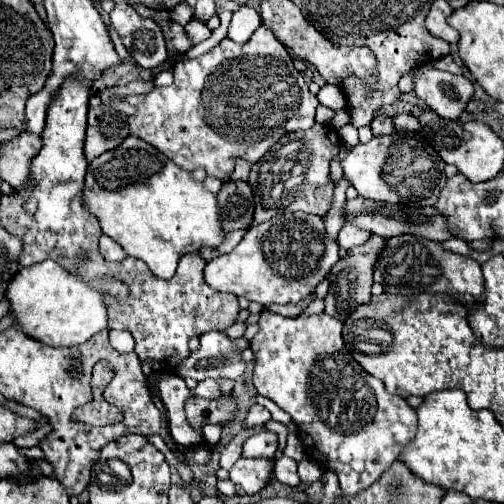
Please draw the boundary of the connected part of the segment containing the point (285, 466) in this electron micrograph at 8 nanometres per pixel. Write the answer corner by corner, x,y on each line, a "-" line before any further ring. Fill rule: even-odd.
281,456
279,460
275,460
275,470
273,470
275,478
287,486
299,486
299,474
297,474
297,462
293,458

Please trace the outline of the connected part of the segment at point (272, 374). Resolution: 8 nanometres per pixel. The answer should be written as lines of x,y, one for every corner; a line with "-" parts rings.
261,312
259,332
251,340
251,350
255,352
253,384
261,396
273,400
291,416
305,452
325,470
333,470
337,474
341,492
345,496
355,496
375,484
389,464
397,460
401,448
415,436
417,414
405,398
389,394
381,380
365,372
361,364
355,362
351,352
345,348
341,328
343,324
337,318
325,314
283,318
273,312

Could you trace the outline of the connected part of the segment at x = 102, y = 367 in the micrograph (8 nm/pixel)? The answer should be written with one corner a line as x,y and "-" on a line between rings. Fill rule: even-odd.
105,362
97,364
93,368
93,380
91,380
91,388
93,388
93,400
101,400
103,398
103,390
111,380
111,372
109,366

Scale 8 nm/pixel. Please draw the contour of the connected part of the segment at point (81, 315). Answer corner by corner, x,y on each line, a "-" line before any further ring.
45,260
41,264
21,268
9,284
7,298
11,302
15,322
21,324
27,336
49,346
73,346
83,344
93,334
107,328
107,302
125,302
129,298
129,286
117,278
107,278
101,288
93,288
57,262

